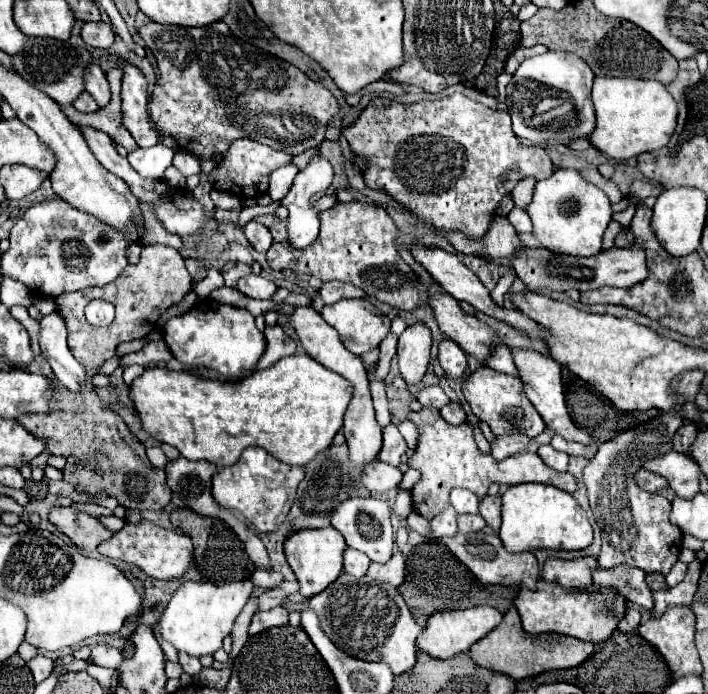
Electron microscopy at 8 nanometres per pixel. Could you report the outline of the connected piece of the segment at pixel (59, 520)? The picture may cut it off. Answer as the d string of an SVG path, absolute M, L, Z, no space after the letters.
M56 506L50 510L48 520L66 534L78 548L82 550L96 550L96 546L108 538L112 532L96 518L82 510L74 510L72 506Z

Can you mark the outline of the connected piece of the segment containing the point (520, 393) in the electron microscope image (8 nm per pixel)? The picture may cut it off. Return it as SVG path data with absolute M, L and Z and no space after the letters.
M480 366L476 372L472 372L464 380L462 392L464 392L464 398L468 400L472 412L478 416L478 420L486 422L496 436L520 432L520 434L526 434L526 436L534 438L534 436L542 434L544 428L546 428L544 420L538 416L536 408L526 398L520 378L516 378L516 376L496 372L488 366Z

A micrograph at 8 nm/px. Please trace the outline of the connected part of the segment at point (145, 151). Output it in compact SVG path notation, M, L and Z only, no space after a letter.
M156 144L150 148L138 148L138 150L130 152L128 162L140 176L160 180L164 170L172 164L172 156L174 156L174 148Z

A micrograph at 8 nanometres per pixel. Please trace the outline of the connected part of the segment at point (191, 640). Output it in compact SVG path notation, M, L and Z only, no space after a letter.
M240 580L240 582L182 582L180 588L170 598L162 618L160 618L160 630L162 636L174 644L176 650L188 652L190 656L204 656L214 654L218 648L222 648L224 636L230 634L236 616L248 602L248 598L254 592L252 580Z

